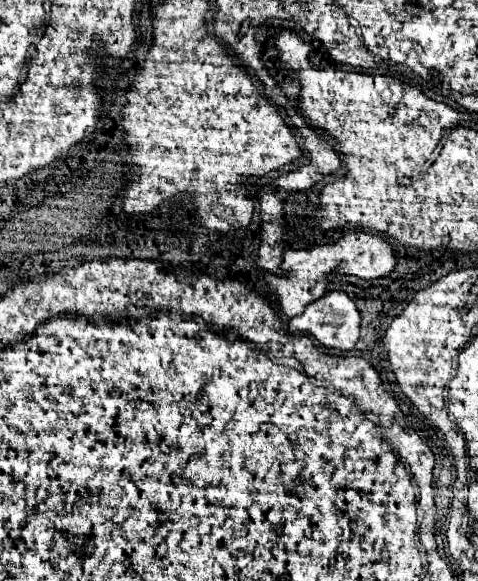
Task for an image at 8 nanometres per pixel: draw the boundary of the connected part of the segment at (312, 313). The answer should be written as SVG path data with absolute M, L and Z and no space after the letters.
M331 291L331 293L323 295L319 301L309 303L307 309L301 315L297 315L289 321L291 333L309 333L321 345L335 347L335 349L341 349L341 351L351 351L355 347L355 343L359 341L359 329L361 329L359 309L349 299L349 295L343 293L343 291Z

